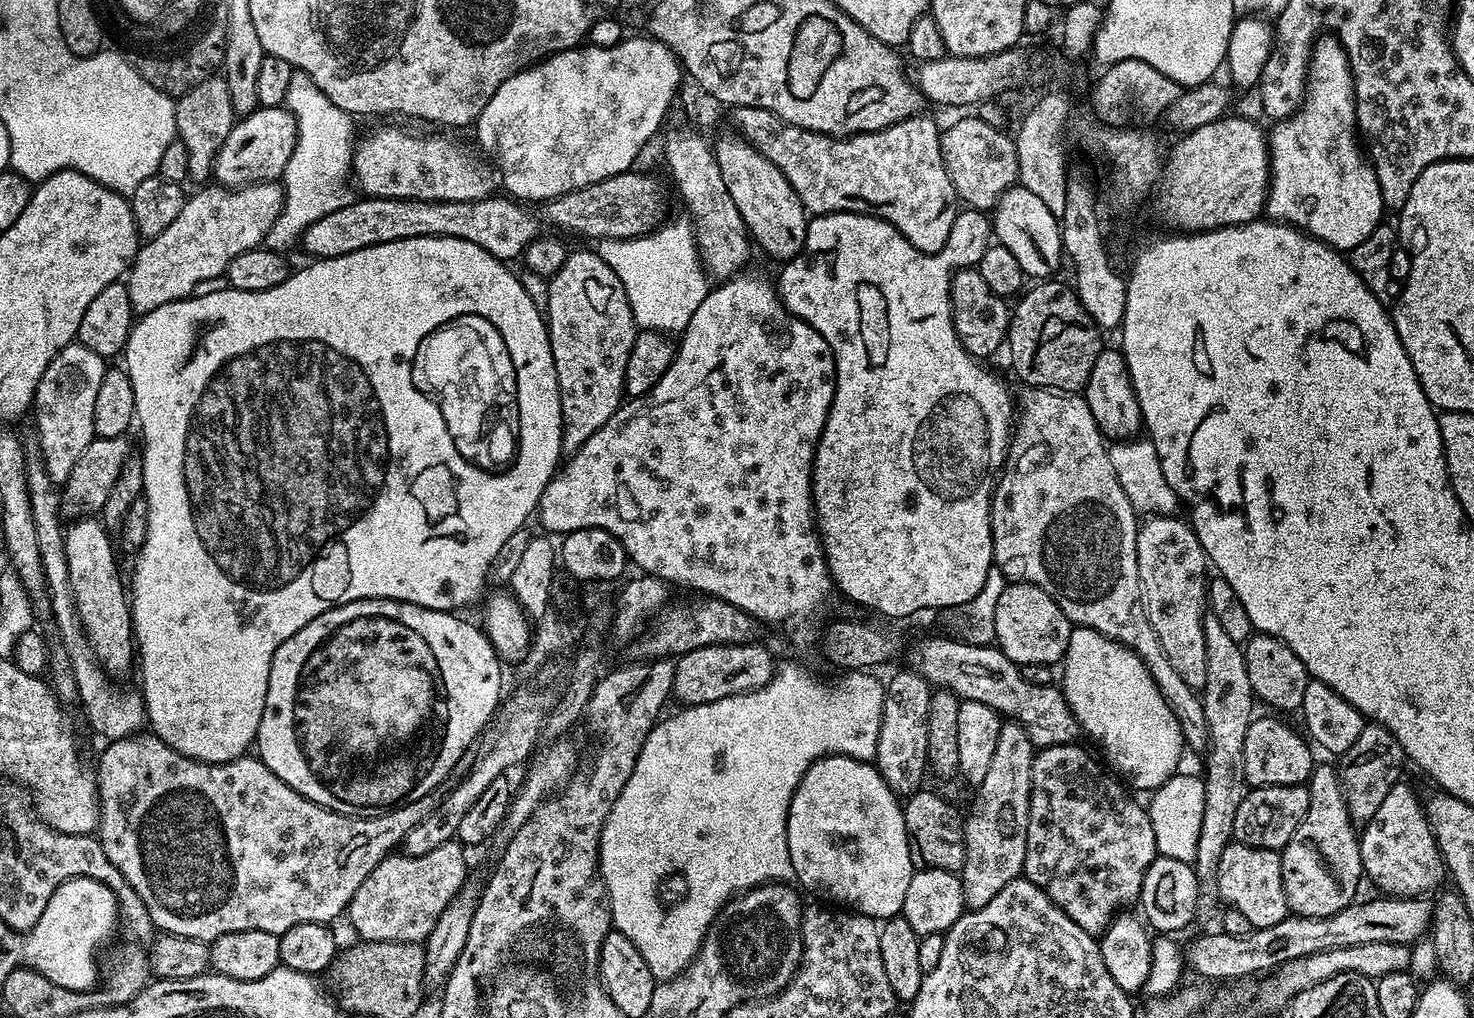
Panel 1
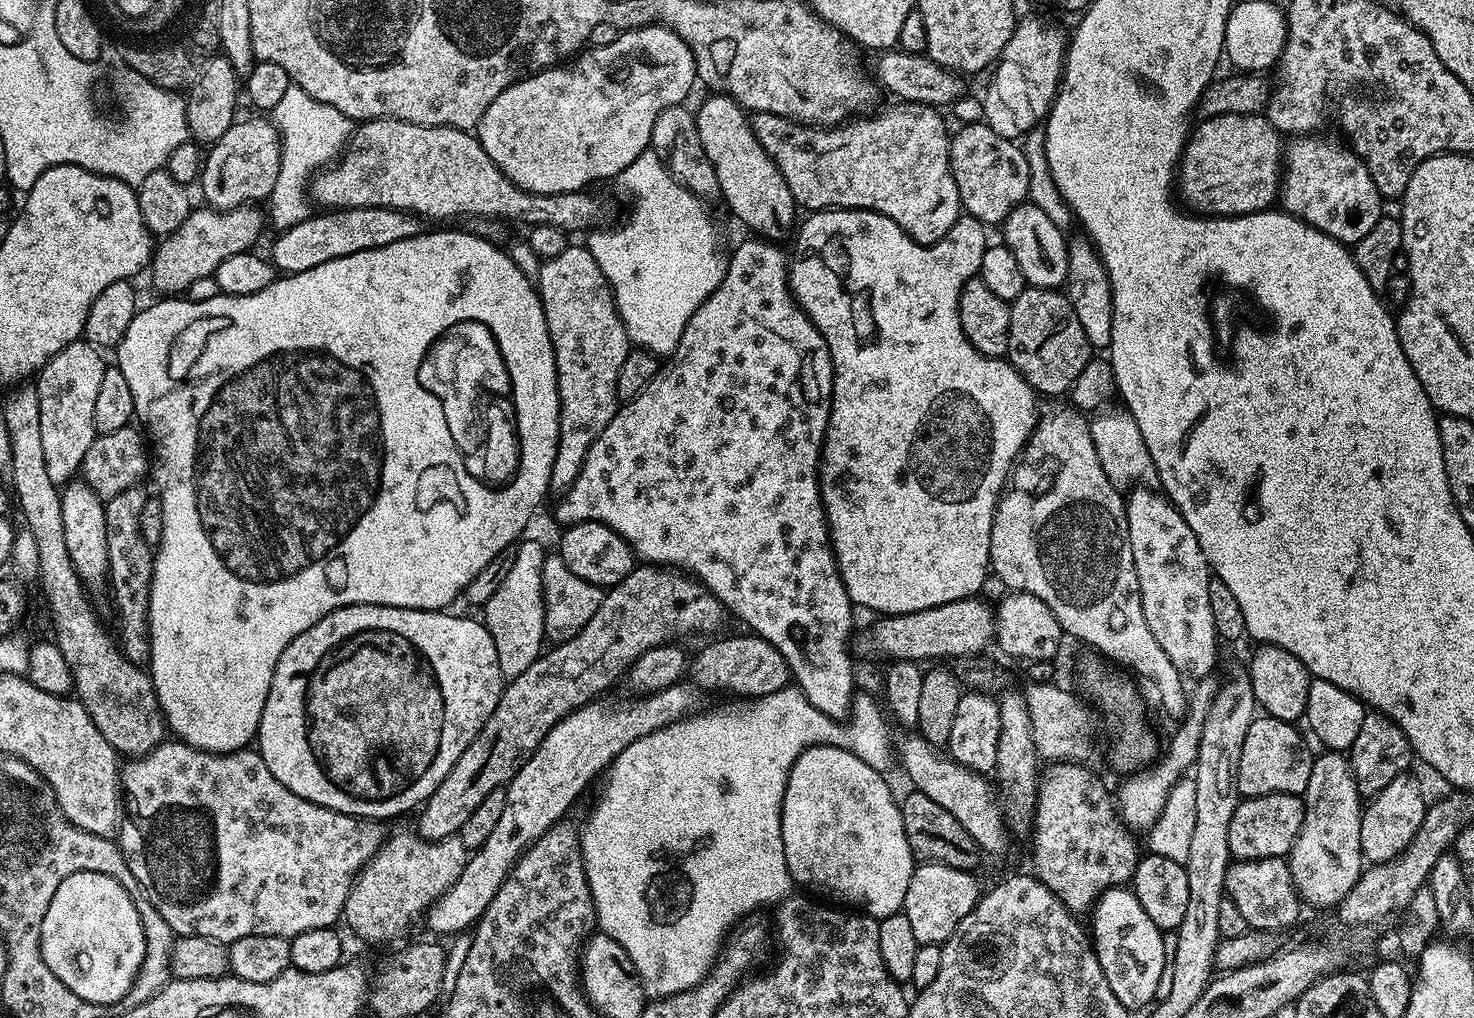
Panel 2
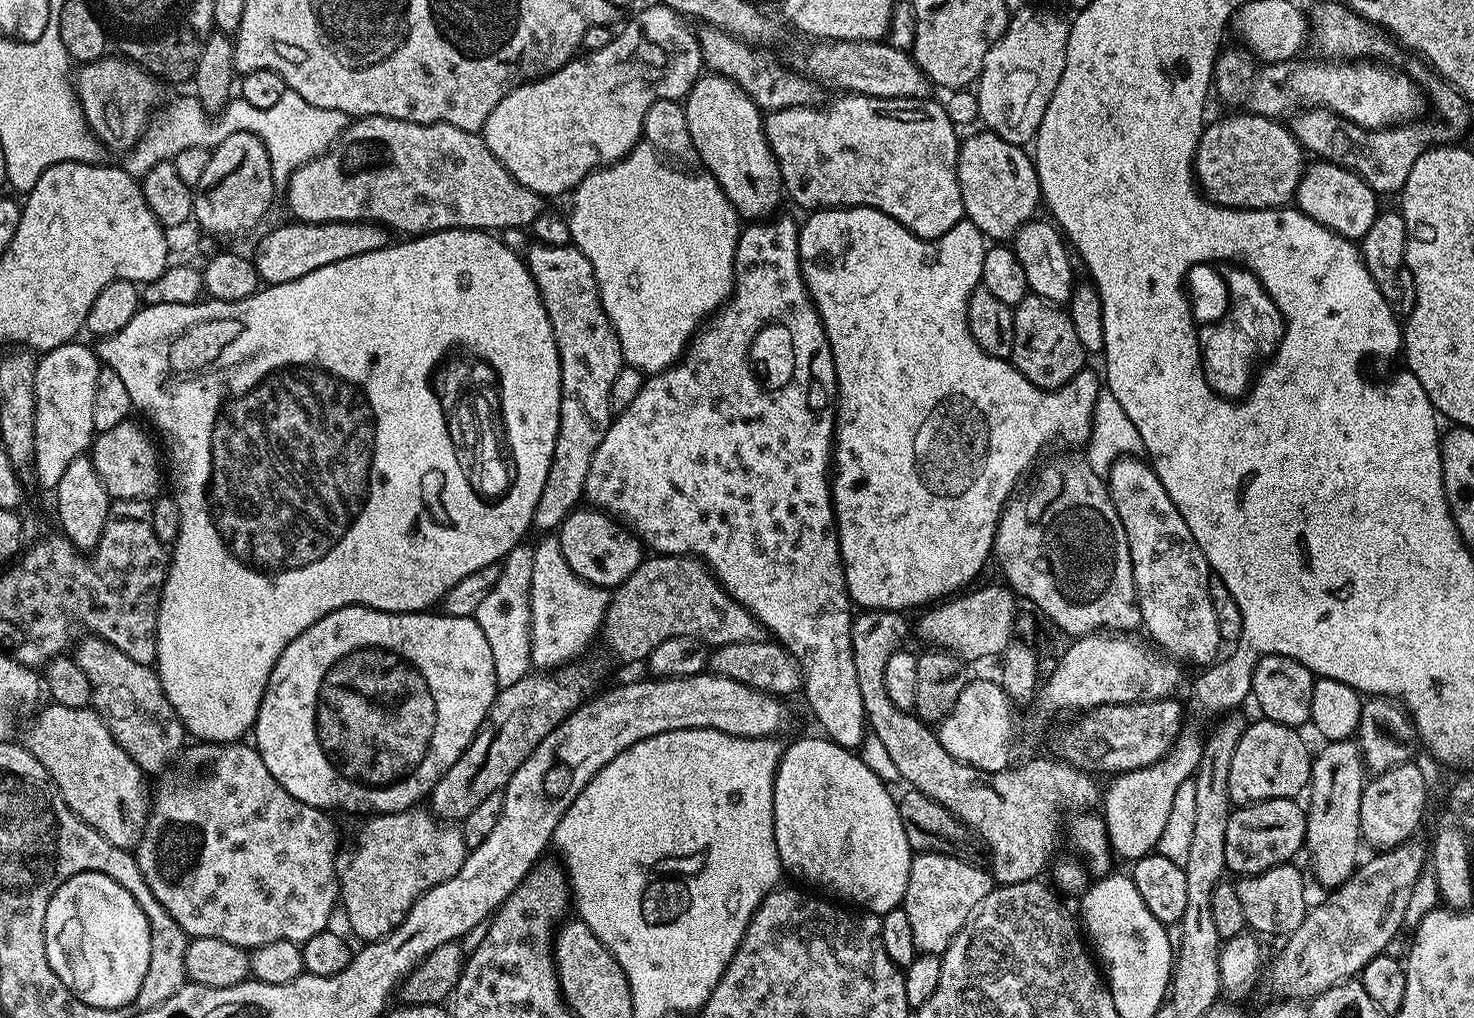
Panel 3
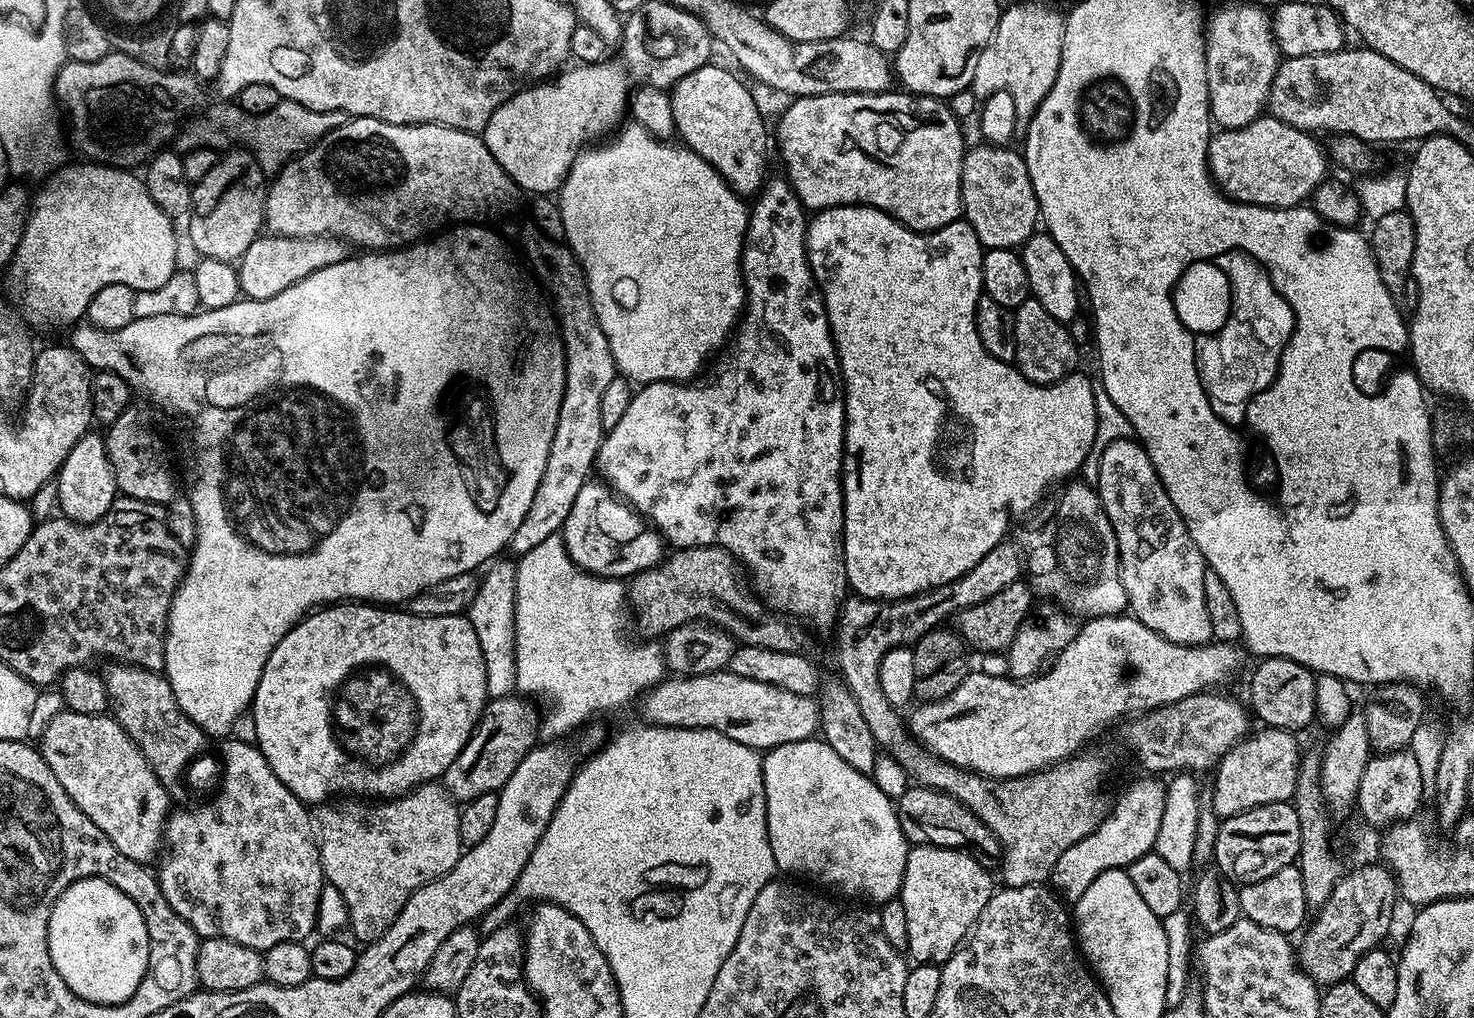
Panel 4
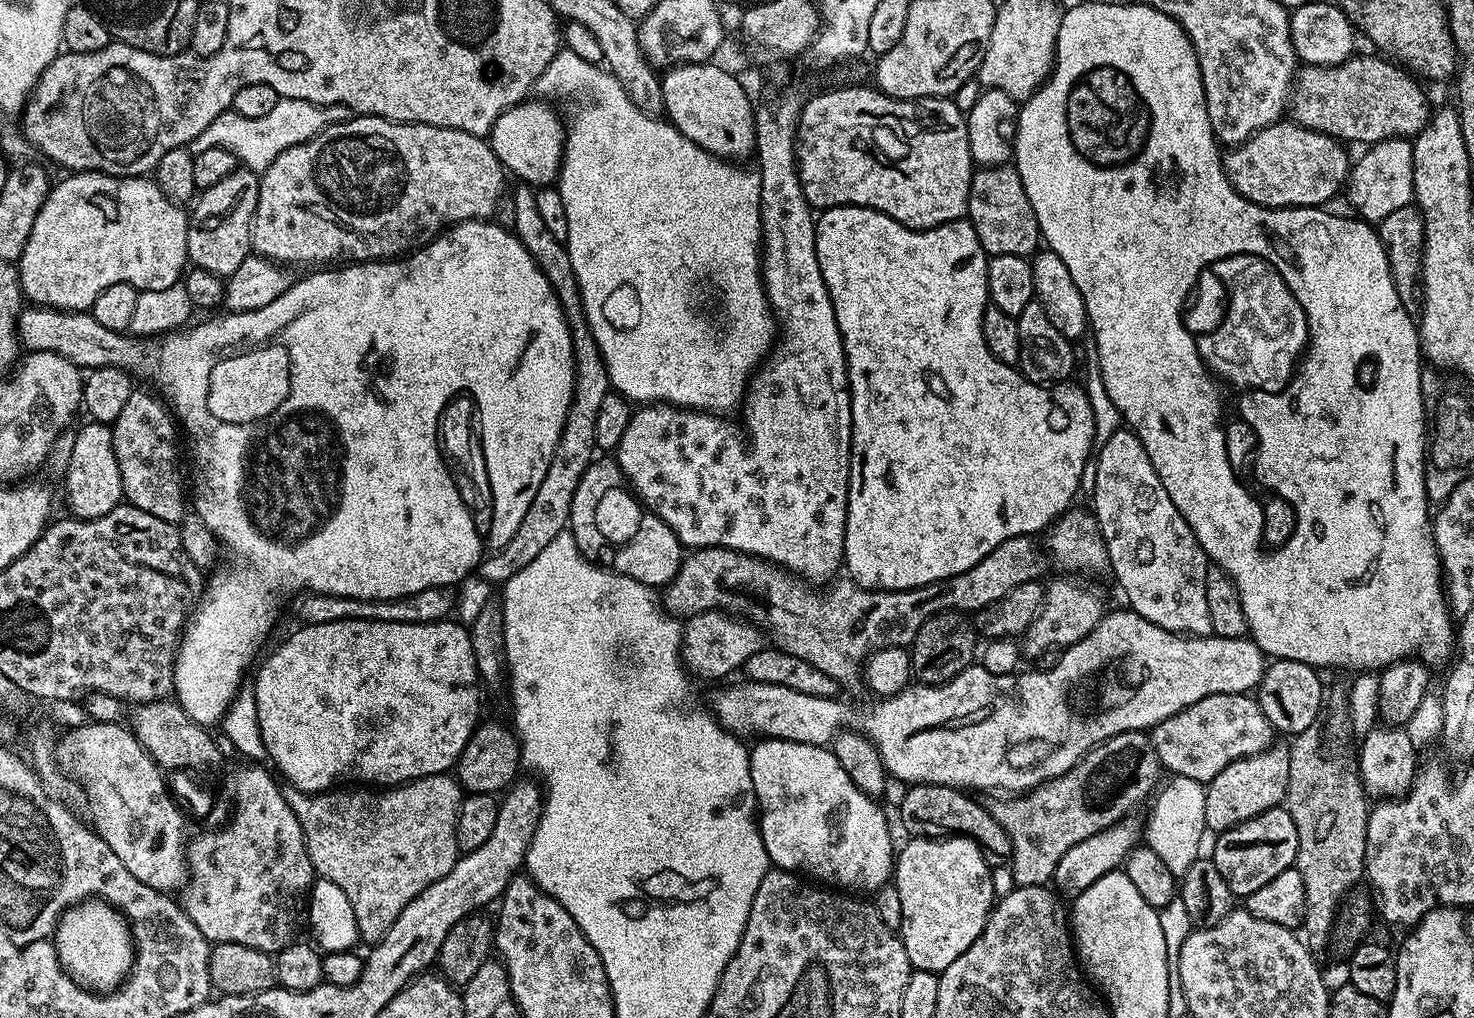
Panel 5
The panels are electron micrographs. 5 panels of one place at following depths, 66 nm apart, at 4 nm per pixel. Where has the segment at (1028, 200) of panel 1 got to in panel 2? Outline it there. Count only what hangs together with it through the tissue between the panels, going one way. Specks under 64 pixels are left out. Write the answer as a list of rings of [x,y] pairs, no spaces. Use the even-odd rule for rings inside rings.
[[[1029,202],[1022,203],[1006,217],[1002,231],[1004,231],[1002,243],[1010,250],[1010,254],[1014,254],[1024,275],[1025,285],[1059,289],[1065,283],[1069,241],[1065,233],[1050,222],[1044,210]]]

